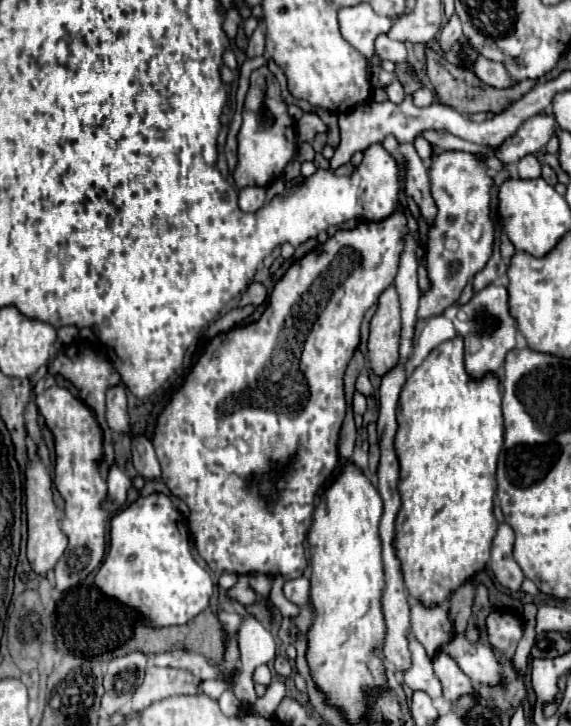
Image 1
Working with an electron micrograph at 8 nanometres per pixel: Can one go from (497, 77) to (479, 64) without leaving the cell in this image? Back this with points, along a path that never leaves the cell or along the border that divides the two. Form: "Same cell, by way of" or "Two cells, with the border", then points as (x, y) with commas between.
Same cell, by way of (485, 77)

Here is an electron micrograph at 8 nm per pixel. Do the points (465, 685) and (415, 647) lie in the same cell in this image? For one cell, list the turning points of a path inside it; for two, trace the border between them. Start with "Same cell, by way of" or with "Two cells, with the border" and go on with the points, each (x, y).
Two cells, with the border (433, 658), (435, 674), (441, 679), (442, 682), (442, 701)

